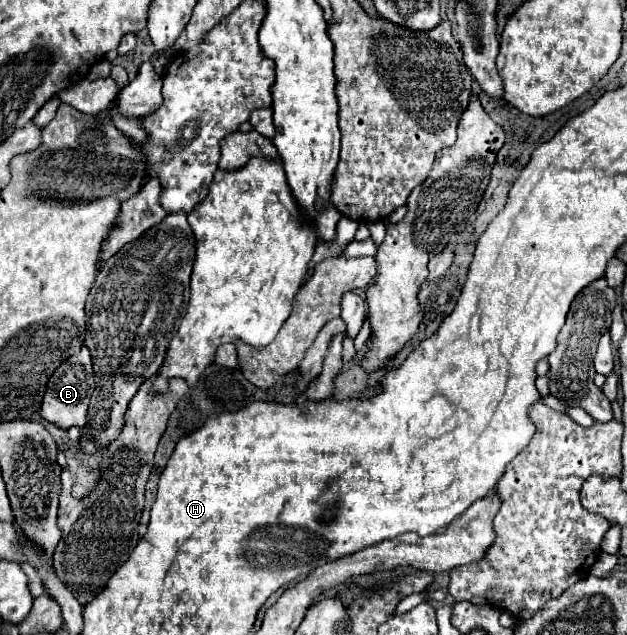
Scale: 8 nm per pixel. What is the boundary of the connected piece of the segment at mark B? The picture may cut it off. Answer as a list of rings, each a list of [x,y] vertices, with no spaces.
[[[82,347],[78,355],[66,359],[50,377],[48,389],[40,407],[40,417],[54,423],[56,427],[68,431],[70,427],[84,427],[86,425],[86,411],[90,405],[90,397],[94,393],[94,373],[92,373],[92,359],[88,347]]]

